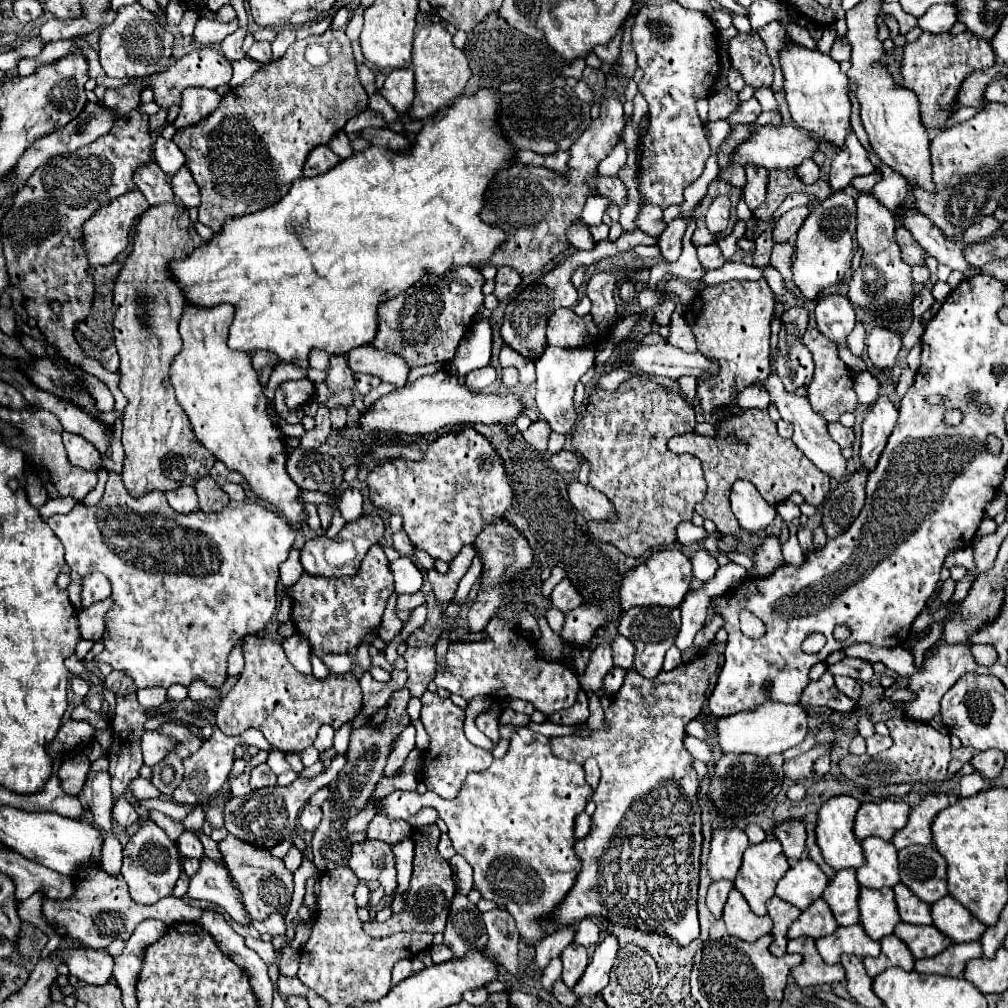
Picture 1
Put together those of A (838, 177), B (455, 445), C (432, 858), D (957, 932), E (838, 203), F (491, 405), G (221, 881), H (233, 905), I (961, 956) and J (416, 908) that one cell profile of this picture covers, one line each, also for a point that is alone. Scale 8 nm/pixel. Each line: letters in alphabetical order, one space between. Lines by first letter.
A
B
C J
D
E
F
G H
I

